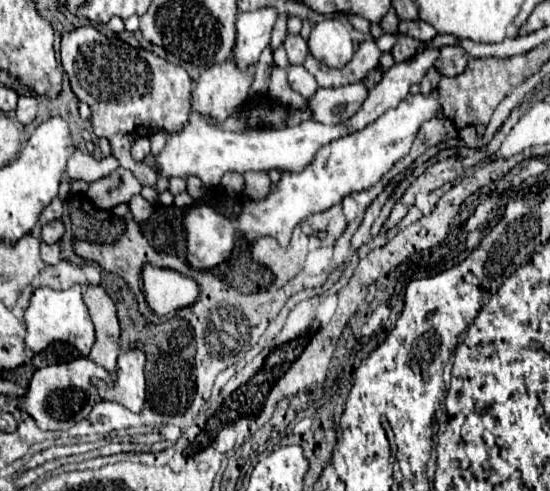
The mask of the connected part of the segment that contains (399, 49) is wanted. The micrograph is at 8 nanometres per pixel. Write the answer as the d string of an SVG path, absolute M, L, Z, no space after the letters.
M399 34L399 36L397 36L397 42L395 42L393 50L391 50L391 54L393 54L395 62L405 62L405 60L413 58L421 48L423 48L423 42L415 40L415 38L411 38L411 36Z

